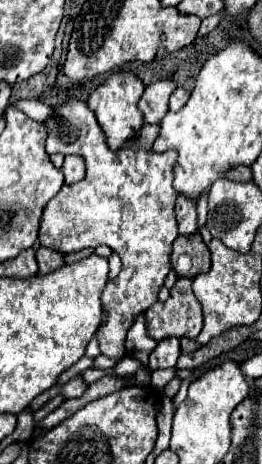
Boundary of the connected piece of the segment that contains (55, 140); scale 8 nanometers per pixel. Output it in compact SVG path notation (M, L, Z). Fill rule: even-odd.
M63 101L53 109L53 115L43 121L47 129L47 153L77 153L85 157L87 170L83 180L64 184L59 193L45 205L39 241L43 247L61 253L79 251L85 247L109 245L121 255L121 273L109 281L101 293L105 323L97 329L101 353L121 361L127 355L125 339L133 321L157 301L159 287L171 271L171 245L179 237L173 189L175 151L145 153L119 149L111 151L101 135L95 113L85 101Z

